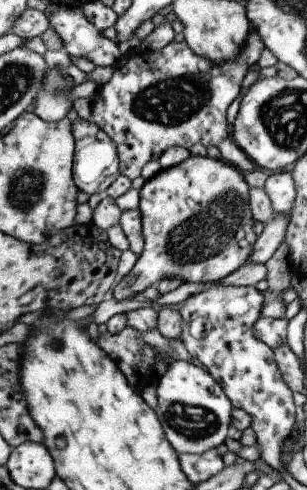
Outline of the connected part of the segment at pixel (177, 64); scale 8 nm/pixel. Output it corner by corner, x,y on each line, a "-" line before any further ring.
251,29
239,57
221,64
196,55
185,41
172,41
156,51
139,47
134,53
118,58
113,65
112,77
100,85
99,92
92,100
88,121
101,127
115,143
119,157
119,173
133,180
141,176
141,169
148,161
158,161
162,152
169,147
180,146
188,150
196,143
202,143
204,147
217,146
226,139
230,135
226,109
238,97
242,79
250,70
248,67
257,63
264,48
265,43
262,43
257,31

